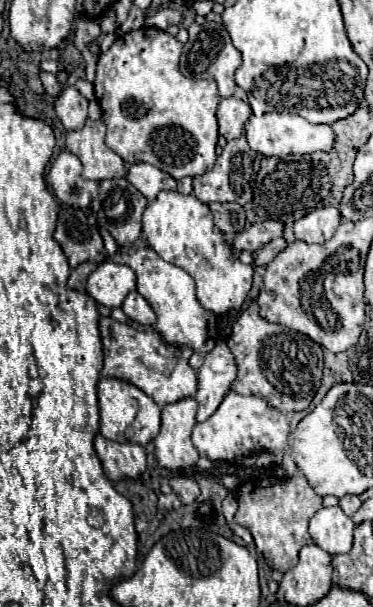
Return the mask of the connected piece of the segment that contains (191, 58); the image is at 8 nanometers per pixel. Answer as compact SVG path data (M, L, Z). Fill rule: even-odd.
M219 20L189 26L189 40L183 46L183 54L181 54L181 74L183 76L197 78L197 80L215 80L221 98L227 98L227 96L233 96L237 88L233 74L239 66L241 66L241 52L233 46L229 32Z

